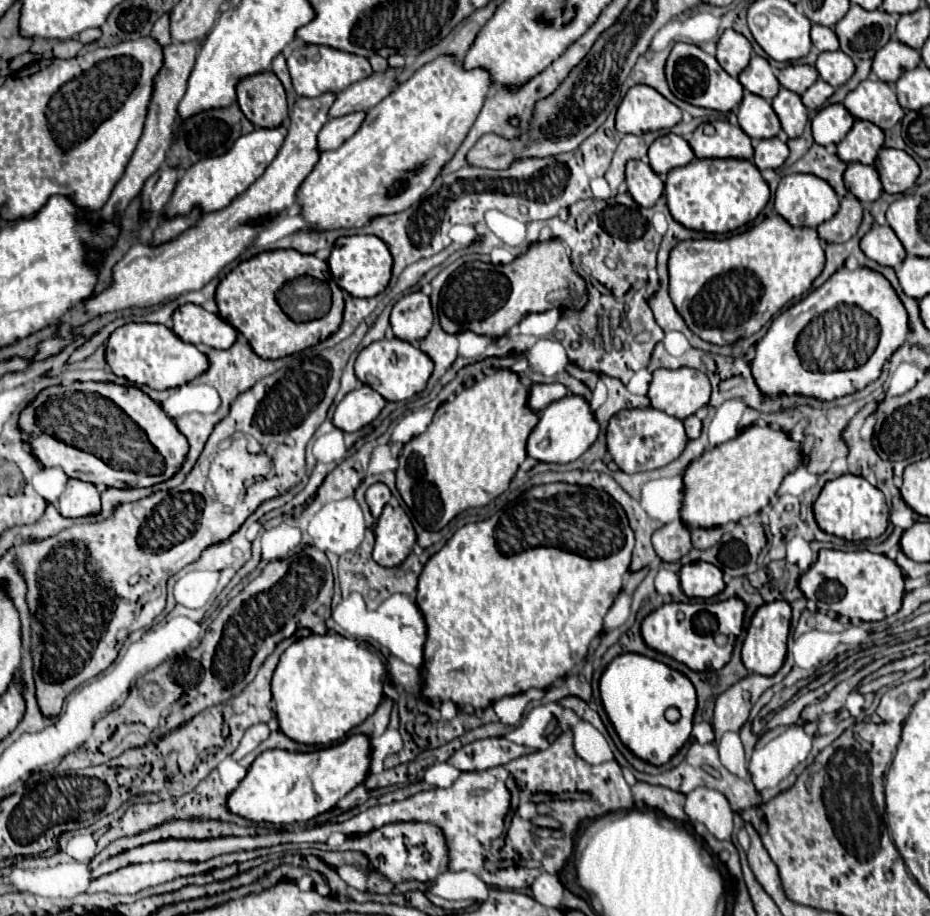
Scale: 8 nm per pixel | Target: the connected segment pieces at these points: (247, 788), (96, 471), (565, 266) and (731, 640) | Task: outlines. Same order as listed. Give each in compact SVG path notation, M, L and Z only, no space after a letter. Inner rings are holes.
M353 734L345 742L321 748L315 752L287 752L287 750L267 750L259 754L253 764L247 770L247 776L239 782L239 786L229 794L227 798L227 810L231 814L237 814L245 820L251 820L255 824L293 824L293 822L307 822L315 818L317 814L323 814L331 810L345 794L349 794L355 786L359 786L369 768L369 738L363 734Z
M75 382L69 386L45 388L23 414L23 430L29 434L29 444L35 456L47 468L63 468L67 476L107 488L147 488L165 482L177 474L187 458L189 442L179 432L175 422L153 402L143 390L135 386L117 386L103 382ZM151 456L161 456L161 464L153 464Z
M555 240L531 246L525 254L517 256L511 264L499 264L491 268L477 268L477 262L463 264L445 282L439 300L439 322L447 334L459 334L471 330L479 336L499 338L515 324L519 324L527 314L547 312L551 308L567 310L573 308L581 312L587 304L589 292L585 280L573 270L563 244ZM509 282L509 296L507 296Z
M729 598L723 602L701 602L701 604L663 604L655 612L651 612L643 624L641 634L649 648L659 650L683 664L691 670L721 670L733 652L735 640L743 628L745 602L741 598Z

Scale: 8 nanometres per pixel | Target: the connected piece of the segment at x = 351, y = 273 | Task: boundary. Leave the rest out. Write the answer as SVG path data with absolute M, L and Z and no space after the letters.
M355 234L355 236L341 236L335 242L335 248L329 256L329 268L339 284L341 290L349 292L355 298L371 298L381 294L389 280L391 280L391 268L393 268L393 258L387 248L387 244L377 238L377 236L367 236L367 234Z

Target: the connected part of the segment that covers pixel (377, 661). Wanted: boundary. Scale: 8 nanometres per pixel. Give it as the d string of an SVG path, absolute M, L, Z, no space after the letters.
M339 634L325 636L307 636L293 642L281 656L275 670L275 684L271 682L271 694L275 702L275 718L279 730L305 746L329 746L331 742L341 740L351 728L365 722L369 714L375 712L383 698L383 682L387 678L387 660L379 650L369 644L359 644Z

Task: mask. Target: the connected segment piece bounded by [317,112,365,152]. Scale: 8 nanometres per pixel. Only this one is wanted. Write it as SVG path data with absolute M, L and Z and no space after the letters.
M365 112L347 114L345 118L331 118L321 128L321 132L317 134L317 148L319 148L319 152L337 150L347 138L351 138L359 130L363 118L365 118Z

